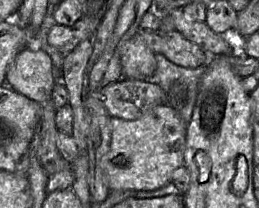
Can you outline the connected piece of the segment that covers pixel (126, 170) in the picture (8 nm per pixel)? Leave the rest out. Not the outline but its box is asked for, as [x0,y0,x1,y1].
[100,104,187,191]

